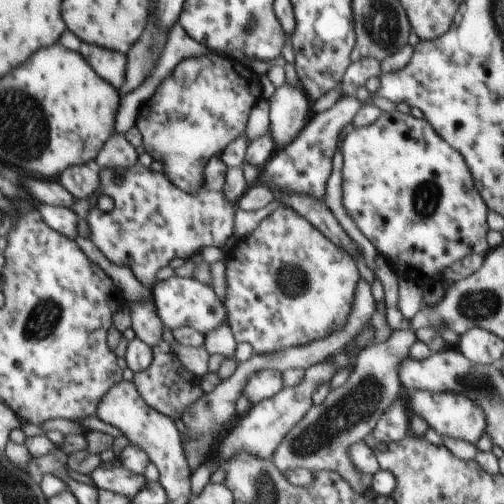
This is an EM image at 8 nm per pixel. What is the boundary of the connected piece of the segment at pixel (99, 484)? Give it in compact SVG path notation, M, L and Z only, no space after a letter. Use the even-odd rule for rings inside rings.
M98 466L92 474L88 474L98 490L108 490L115 494L128 496L131 500L144 488L147 480L142 474L128 472L128 468L104 468Z

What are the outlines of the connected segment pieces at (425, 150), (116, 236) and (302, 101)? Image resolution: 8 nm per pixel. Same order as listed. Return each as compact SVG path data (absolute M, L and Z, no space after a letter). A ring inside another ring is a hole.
M384 112L376 122L370 126L355 127L346 137L339 142L340 154L342 154L342 204L346 208L346 214L352 216L354 224L360 233L376 248L377 253L388 262L392 272L399 279L410 279L420 288L431 288L438 281L443 280L443 272L466 256L472 254L486 255L489 251L487 234L489 232L487 213L488 208L484 200L480 197L474 186L472 174L464 161L464 158L450 144L447 144L425 120L414 118L411 114L402 114L402 112Z
M220 157L210 158L206 168L204 168L204 186L198 192L188 194L188 192L182 192L180 188L176 188L164 172L154 172L150 167L146 168L139 163L122 172L112 169L98 169L100 188L86 198L90 204L90 210L86 216L90 230L88 238L112 264L128 267L144 287L152 290L158 281L158 272L163 267L168 267L172 260L197 257L200 250L205 247L216 246L221 248L233 235L237 207L230 204L224 196L223 187L226 172L226 164L222 162ZM117 175L124 178L123 185L118 186L114 182ZM103 194L114 201L114 208L110 212L102 212L97 207L97 198Z
M286 82L275 88L269 102L269 128L274 140L275 152L284 149L298 137L310 120L312 102L301 86Z

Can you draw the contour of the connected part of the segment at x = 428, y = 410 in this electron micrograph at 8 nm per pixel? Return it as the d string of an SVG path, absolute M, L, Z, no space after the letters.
M416 390L414 393L405 395L405 398L412 416L418 415L420 418L424 418L429 428L432 428L438 435L464 440L476 445L487 430L484 410L474 400L470 400L466 394Z

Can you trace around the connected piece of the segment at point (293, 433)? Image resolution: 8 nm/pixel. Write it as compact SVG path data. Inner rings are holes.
M394 330L384 343L370 344L364 347L356 358L350 378L345 384L331 390L320 406L313 405L308 413L292 428L270 462L284 477L292 468L302 468L310 472L336 472L346 480L358 494L365 493L371 488L373 476L360 476L352 460L348 458L348 446L361 442L378 424L380 416L392 406L392 402L402 394L398 368L404 358L408 358L410 346L416 342L415 331Z

